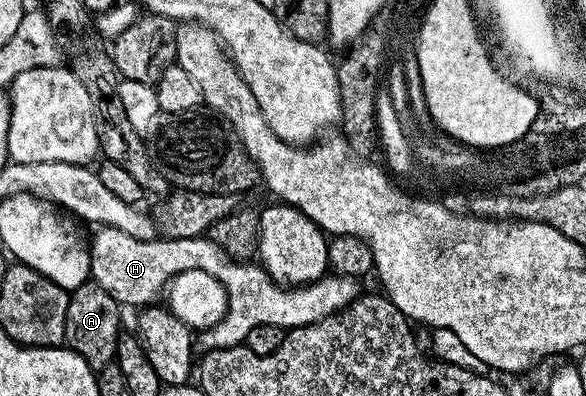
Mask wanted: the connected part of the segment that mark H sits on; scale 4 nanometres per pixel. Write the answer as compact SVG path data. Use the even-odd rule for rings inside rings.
M102 226L96 230L96 234L94 238L90 240L89 245L89 254L91 256L91 272L92 277L91 279L98 283L98 285L104 289L106 292L110 293L110 296L115 298L116 302L119 303L121 306L127 306L127 304L138 304L137 306L148 306L151 305L157 298L155 298L159 293L160 295L165 291L168 283L173 280L176 276L180 275L184 271L204 271L210 273L210 276L214 276L217 278L218 281L226 288L226 292L228 293L228 312L225 314L224 319L218 324L214 324L211 326L210 329L203 331L199 335L198 342L204 345L203 349L205 351L210 350L225 350L228 346L238 346L241 345L247 339L248 333L250 332L250 328L254 328L258 324L270 324L271 326L278 326L281 330L287 332L292 329L293 326L309 326L310 324L314 324L318 320L322 320L323 318L329 318L331 314L336 313L338 310L344 309L345 306L348 305L349 302L353 302L358 295L361 293L360 290L360 282L354 278L342 278L339 274L329 273L327 276L320 278L316 282L309 282L306 286L298 286L295 288L285 288L272 279L268 275L266 271L264 271L264 267L257 264L255 261L248 260L237 260L229 256L226 251L218 245L214 244L213 241L206 236L200 235L198 237L176 237L176 238L157 238L152 241L144 241L144 240L136 240L133 236L126 234L126 232L122 232L122 230L118 230L115 227L110 226Z

